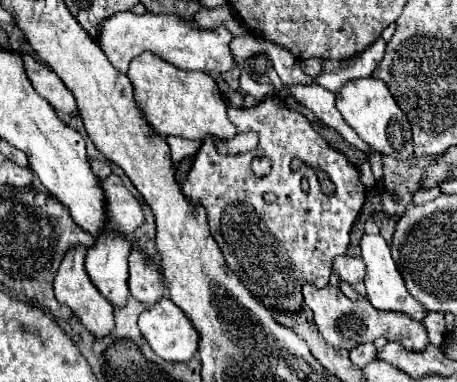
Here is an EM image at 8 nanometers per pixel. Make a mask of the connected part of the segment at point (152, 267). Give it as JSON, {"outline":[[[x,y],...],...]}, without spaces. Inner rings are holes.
{"outline":[[[136,248],[130,252],[128,288],[130,288],[130,296],[144,302],[146,306],[156,304],[156,300],[160,300],[160,296],[164,296],[166,292],[158,264],[154,260],[152,264],[148,264],[148,260],[144,260],[144,254]]]}

